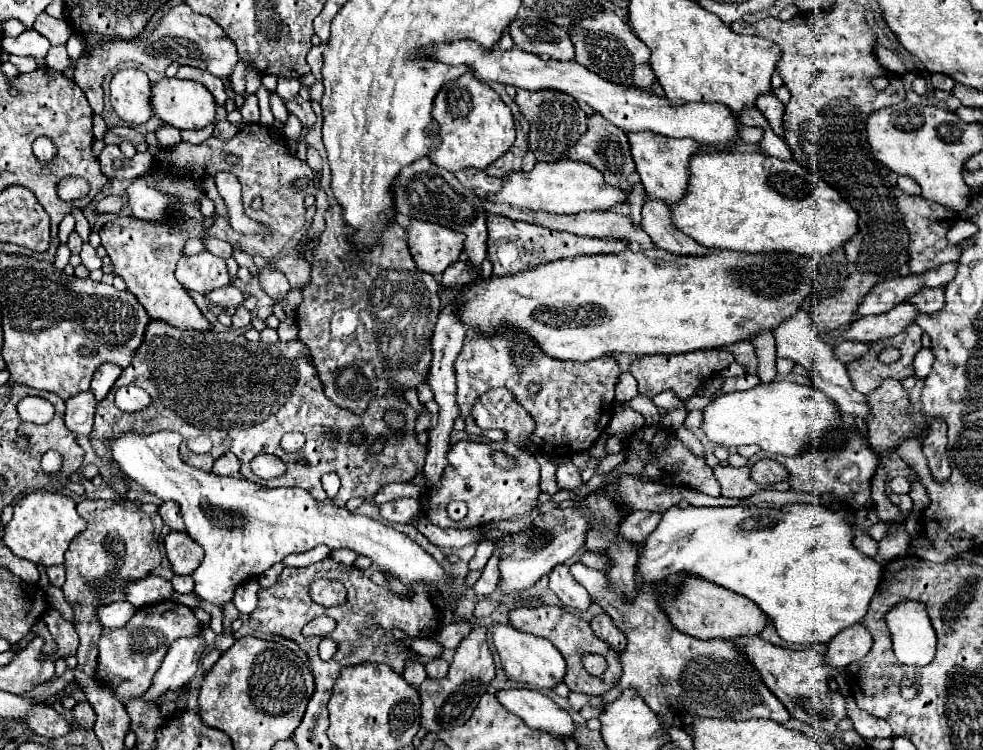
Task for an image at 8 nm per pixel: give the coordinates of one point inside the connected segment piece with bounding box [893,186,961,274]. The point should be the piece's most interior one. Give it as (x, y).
(928, 223)

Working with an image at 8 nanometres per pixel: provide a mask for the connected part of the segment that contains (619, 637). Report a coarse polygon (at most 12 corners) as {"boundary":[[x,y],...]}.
{"boundary":[[609,614],[595,616],[591,630],[611,650],[623,652],[625,638]]}

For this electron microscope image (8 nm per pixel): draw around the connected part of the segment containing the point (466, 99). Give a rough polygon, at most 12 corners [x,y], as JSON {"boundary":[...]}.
{"boundary":[[471,72],[431,110],[433,164],[485,170],[515,142],[509,106]]}

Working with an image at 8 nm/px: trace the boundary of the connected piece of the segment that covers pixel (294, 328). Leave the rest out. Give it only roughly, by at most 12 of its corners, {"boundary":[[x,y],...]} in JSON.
{"boundary":[[293,320],[281,322],[277,328],[281,340],[297,339],[299,326]]}

